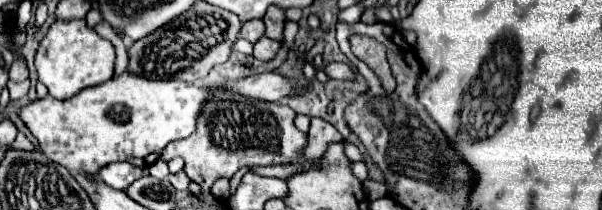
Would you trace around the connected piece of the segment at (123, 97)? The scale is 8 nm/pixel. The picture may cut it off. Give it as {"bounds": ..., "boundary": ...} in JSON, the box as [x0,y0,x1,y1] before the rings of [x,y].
{"bounds":[20,73,300,175],"boundary":[[[122,73],[116,79],[80,91],[72,99],[58,101],[50,95],[36,99],[20,111],[20,117],[50,161],[64,165],[68,171],[88,171],[96,175],[114,161],[130,161],[136,167],[148,167],[158,161],[170,141],[184,139],[196,131],[200,109],[204,109],[212,93],[220,89],[262,101],[278,101],[280,97],[300,91],[296,81],[288,81],[278,73],[258,73],[200,87],[184,81],[150,81]]]}

